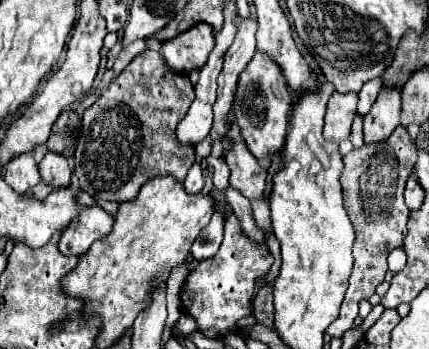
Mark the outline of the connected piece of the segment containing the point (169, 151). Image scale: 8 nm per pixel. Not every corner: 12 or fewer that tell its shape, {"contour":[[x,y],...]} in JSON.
{"contour":[[146,49],[82,115],[80,189],[184,181],[194,87]]}

